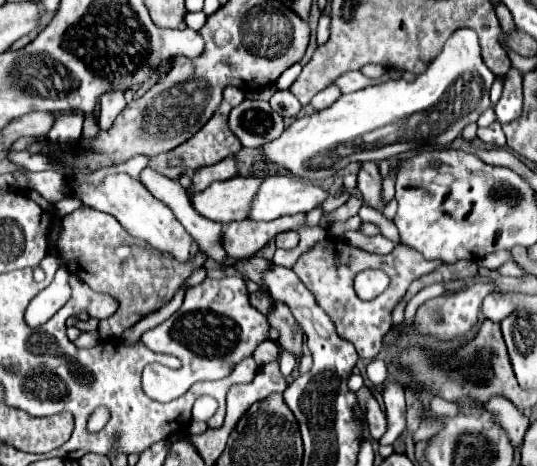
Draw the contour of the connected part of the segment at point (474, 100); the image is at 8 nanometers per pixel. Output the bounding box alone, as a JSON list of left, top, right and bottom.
[261,28,495,182]

